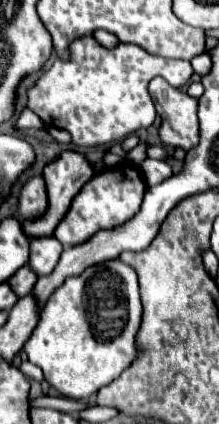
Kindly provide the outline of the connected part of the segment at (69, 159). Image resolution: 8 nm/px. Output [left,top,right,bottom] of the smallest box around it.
[23,152,95,236]

